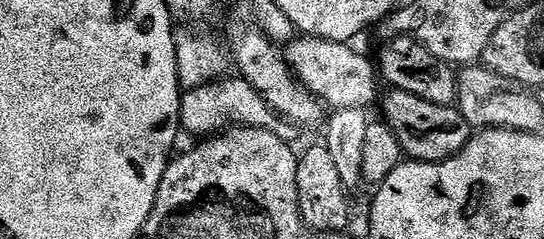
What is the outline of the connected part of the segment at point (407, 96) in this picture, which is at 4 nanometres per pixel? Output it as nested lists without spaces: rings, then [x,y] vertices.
[[[395,89],[387,93],[389,95],[384,99],[382,119],[393,131],[403,154],[409,160],[421,163],[440,163],[443,159],[456,155],[467,145],[469,138],[464,136],[464,129],[468,126],[468,122],[455,106],[434,105],[434,101],[426,101],[423,95]]]

